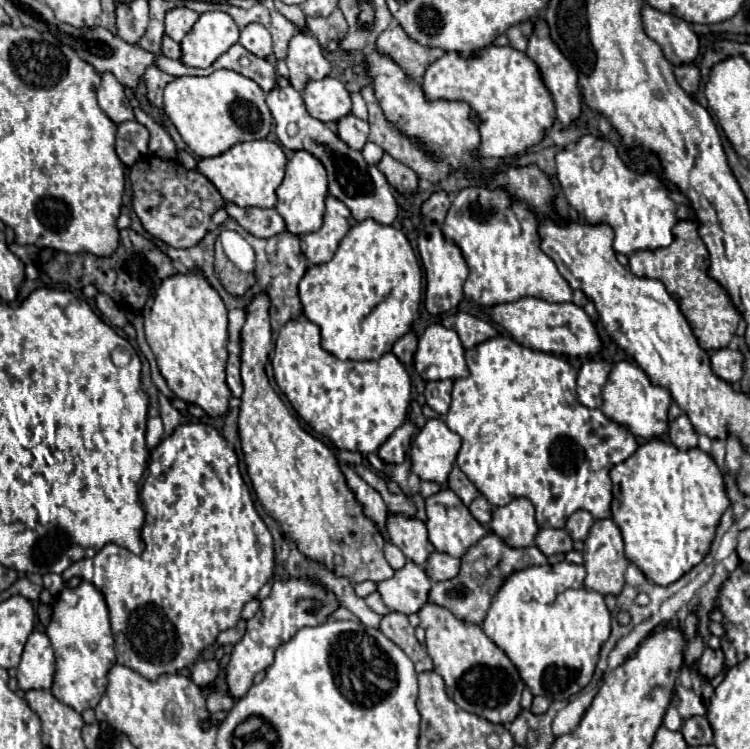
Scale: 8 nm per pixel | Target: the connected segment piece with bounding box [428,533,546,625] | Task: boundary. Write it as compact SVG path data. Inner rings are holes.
M490 533L464 553L464 557L460 559L460 571L456 577L452 577L448 581L432 583L428 601L448 609L456 619L460 619L464 623L480 625L488 613L488 607L490 607L494 595L504 585L504 581L510 573L532 567L532 565L544 565L544 563L546 563L546 557L538 551L538 547L532 545L532 547L524 547L524 549L510 549L504 545L502 539L498 539L496 535ZM492 571L498 571L498 579L490 579Z

